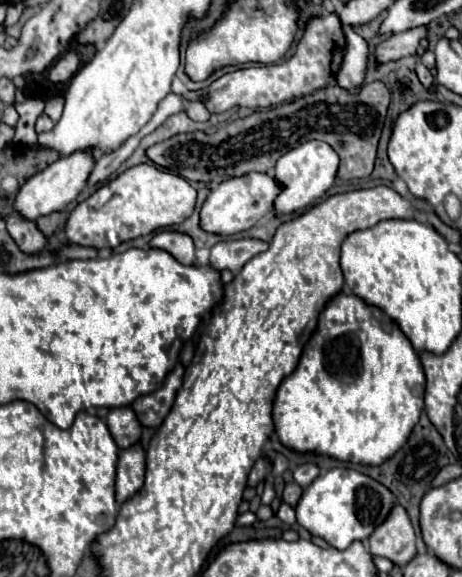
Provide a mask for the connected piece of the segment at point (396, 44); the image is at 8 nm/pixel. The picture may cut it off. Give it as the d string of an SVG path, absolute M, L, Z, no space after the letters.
M425 27L409 29L405 33L395 33L389 39L381 41L375 47L375 59L379 65L385 65L387 61L399 61L399 57L415 55L421 37L425 37Z

